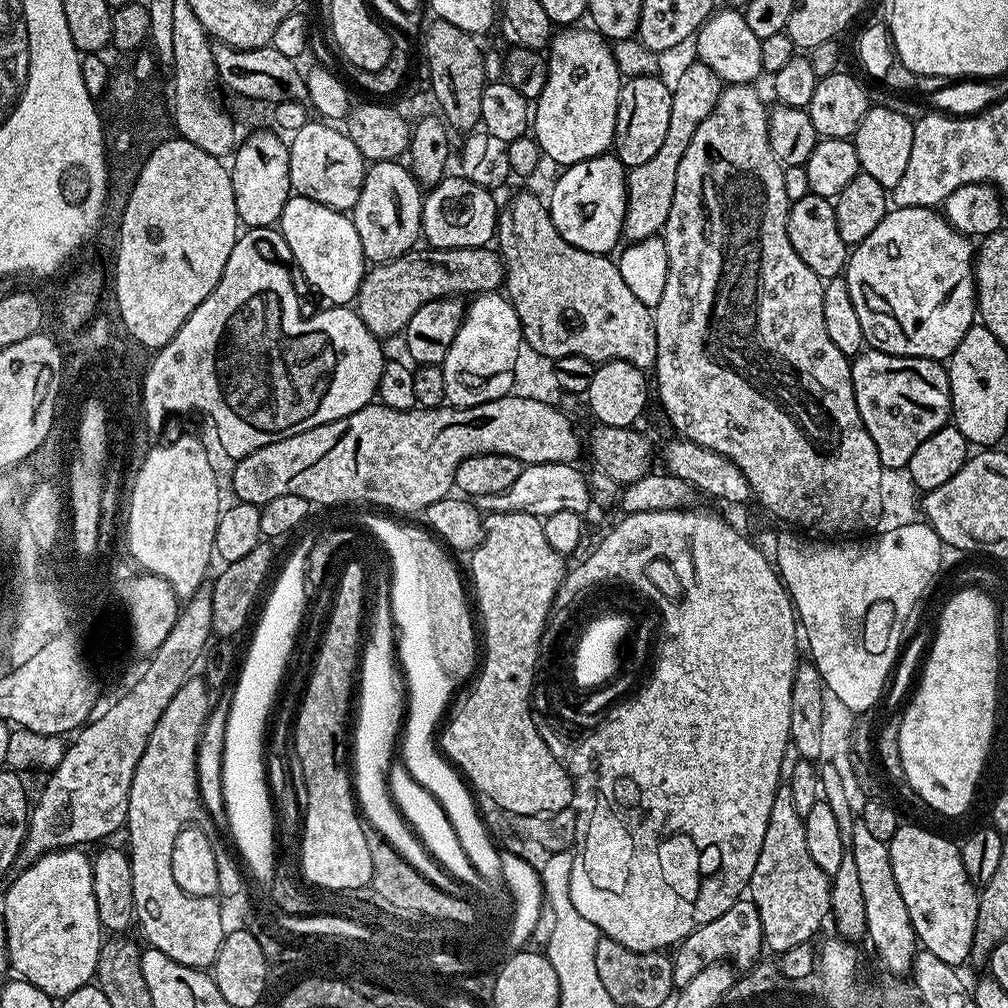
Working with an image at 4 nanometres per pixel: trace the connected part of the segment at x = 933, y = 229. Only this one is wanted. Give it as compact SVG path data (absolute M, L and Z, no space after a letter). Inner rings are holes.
M893 207L878 226L864 241L851 249L846 265L846 279L850 290L850 302L854 302L854 311L858 313L858 322L862 322L862 334L864 343L869 349L895 356L921 356L931 360L947 361L948 357L962 342L962 338L973 327L977 319L976 311L976 277L974 275L974 244L969 237L960 233L957 228L951 228L948 221L936 208L898 208Z

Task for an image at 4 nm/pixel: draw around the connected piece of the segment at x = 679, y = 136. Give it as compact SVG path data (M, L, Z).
M693 62L680 72L676 84L671 85L672 105L670 106L670 126L666 130L666 138L658 154L642 166L627 169L628 205L624 215L623 239L628 242L647 239L661 231L670 214L670 202L674 198L674 178L678 178L678 162L682 162L682 154L686 154L686 146L690 146L690 138L694 138L694 130L708 117L720 97L722 82L710 66Z

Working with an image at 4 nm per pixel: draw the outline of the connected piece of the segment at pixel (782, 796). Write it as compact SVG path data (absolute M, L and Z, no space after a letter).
M786 784L776 789L771 813L767 818L766 834L752 881L747 891L762 922L764 948L779 954L794 946L809 943L812 935L829 919L831 913L830 878L810 858L806 850L806 830L803 817L794 810L790 788Z

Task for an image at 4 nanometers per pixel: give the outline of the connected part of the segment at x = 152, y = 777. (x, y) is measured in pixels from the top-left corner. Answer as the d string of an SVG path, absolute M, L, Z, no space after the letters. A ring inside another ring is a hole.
M190 678L178 690L178 694L174 694L174 698L170 698L170 706L166 706L166 710L162 714L162 718L158 718L158 722L154 726L154 730L148 739L148 745L144 747L142 758L138 762L138 766L134 770L134 778L130 786L130 794L128 795L128 818L126 821L126 833L128 832L128 845L126 851L132 861L132 877L134 878L134 906L136 907L135 919L138 921L138 928L144 931L144 936L148 939L147 943L151 947L157 948L162 954L166 954L174 962L178 962L182 966L190 966L191 968L199 968L201 970L211 969L212 964L216 961L218 950L224 941L224 930L221 923L221 915L219 913L220 903L219 899L208 897L195 897L194 894L188 894L178 886L177 881L173 875L173 849L175 839L183 828L189 826L204 826L207 825L208 812L204 809L204 804L200 801L200 784L196 781L196 751L200 748L200 735L204 732L204 723L212 716L212 696L214 696L213 689L209 688L207 682L203 678Z

